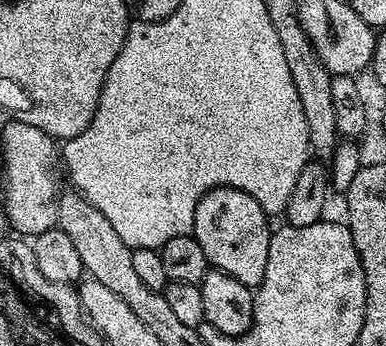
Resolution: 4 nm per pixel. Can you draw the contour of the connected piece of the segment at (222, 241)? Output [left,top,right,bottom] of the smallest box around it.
[191,188,271,289]

